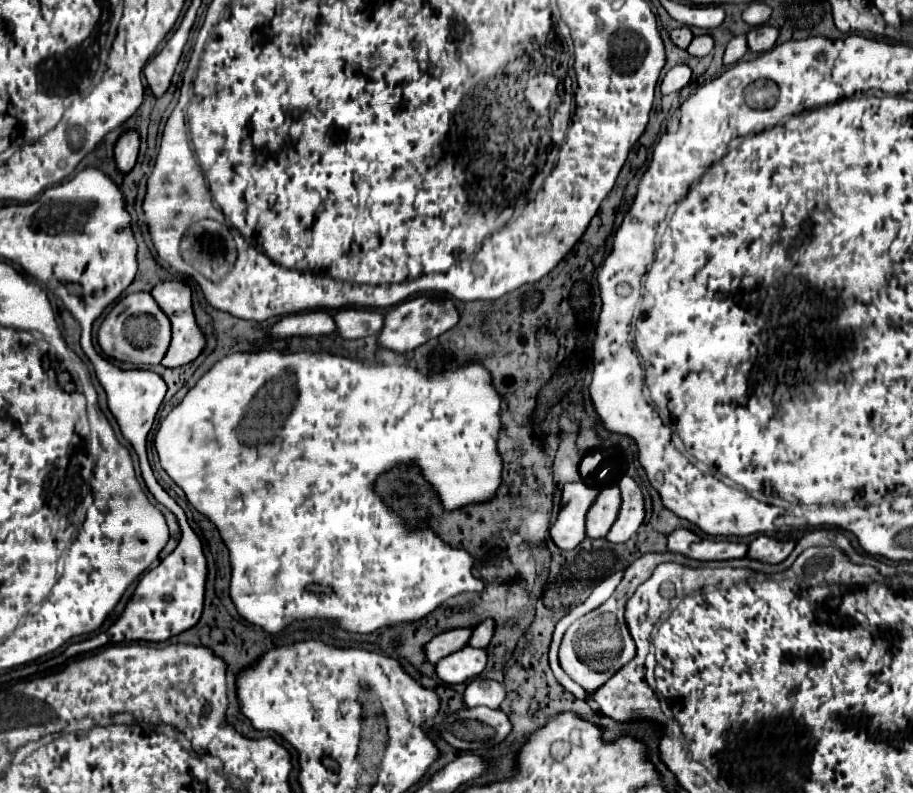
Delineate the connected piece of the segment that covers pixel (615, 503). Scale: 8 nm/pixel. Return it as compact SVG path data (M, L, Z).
M609 486L601 490L595 504L587 512L587 536L605 538L619 514L619 486Z

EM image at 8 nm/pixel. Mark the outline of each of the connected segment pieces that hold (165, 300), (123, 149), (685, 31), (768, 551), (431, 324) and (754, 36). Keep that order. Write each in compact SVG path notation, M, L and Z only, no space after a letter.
M161 282L151 290L151 294L157 300L157 304L161 306L161 310L169 316L171 326L173 326L173 340L171 340L171 346L169 346L161 364L165 368L179 368L179 366L193 362L205 348L205 336L203 336L203 332L195 320L195 314L193 314L189 286L183 282Z
M127 130L119 136L119 140L115 144L115 162L121 172L129 172L135 166L135 160L139 154L139 144L141 144L141 138L139 138L137 130Z
M687 26L677 28L677 30L671 32L671 40L673 40L679 48L687 48L687 46L691 44L691 40L693 40L693 32L691 32L691 28L687 28Z
M759 536L749 546L749 558L779 564L783 562L795 548L795 540L791 538L773 538L773 536Z
M417 296L411 300L405 300L391 308L385 318L385 326L379 334L379 344L393 350L393 352L409 352L417 346L425 344L431 338L441 336L443 332L451 330L459 322L459 310L455 308L455 302L449 298L427 298Z
M763 24L753 28L751 32L747 32L747 42L749 42L749 50L751 52L767 52L775 46L779 38L779 30L775 26Z

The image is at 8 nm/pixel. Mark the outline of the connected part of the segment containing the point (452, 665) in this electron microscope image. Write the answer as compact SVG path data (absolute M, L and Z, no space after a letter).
M463 648L435 664L437 676L447 684L461 684L477 678L487 666L487 650L483 648Z

